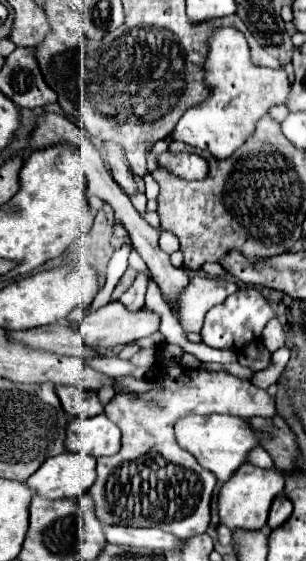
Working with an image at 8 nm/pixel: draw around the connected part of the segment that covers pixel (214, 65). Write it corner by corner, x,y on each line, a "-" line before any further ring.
220,28
210,38
206,80
212,86
212,94
204,100
204,104
184,112
172,132
172,138
206,150
218,160
232,156
248,140
248,136
252,136
258,120
272,106
284,104
290,92
284,68
264,68
250,62
246,38
236,28

